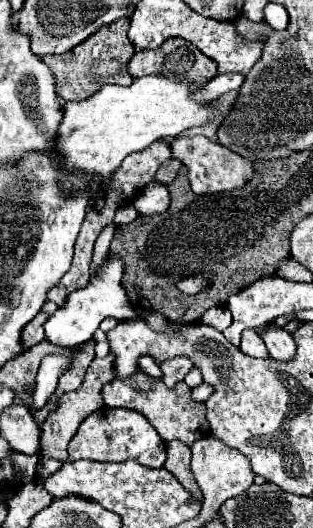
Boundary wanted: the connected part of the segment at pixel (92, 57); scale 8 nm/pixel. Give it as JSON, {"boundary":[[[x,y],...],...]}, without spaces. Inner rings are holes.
{"boundary":[[[128,17],[112,21],[98,29],[98,33],[90,35],[90,39],[82,41],[74,49],[62,55],[46,55],[42,61],[50,67],[56,79],[56,93],[66,101],[80,101],[90,97],[100,85],[114,83],[114,85],[130,85],[132,75],[128,73],[126,65],[134,55],[134,45],[128,39]]]}

